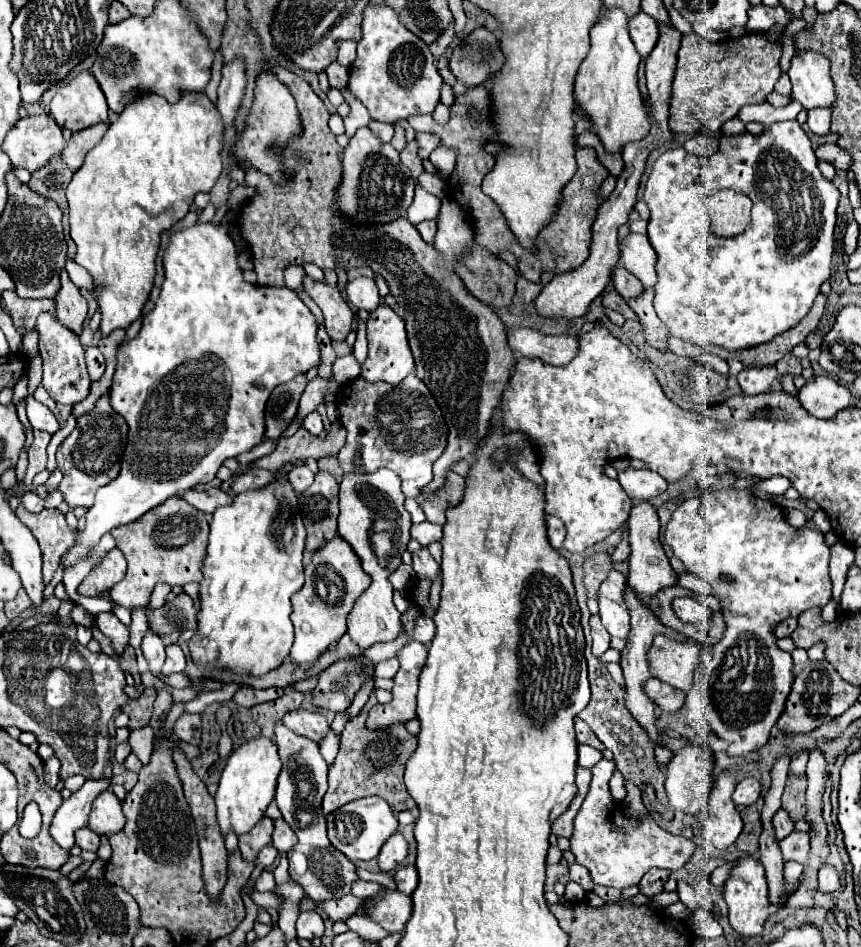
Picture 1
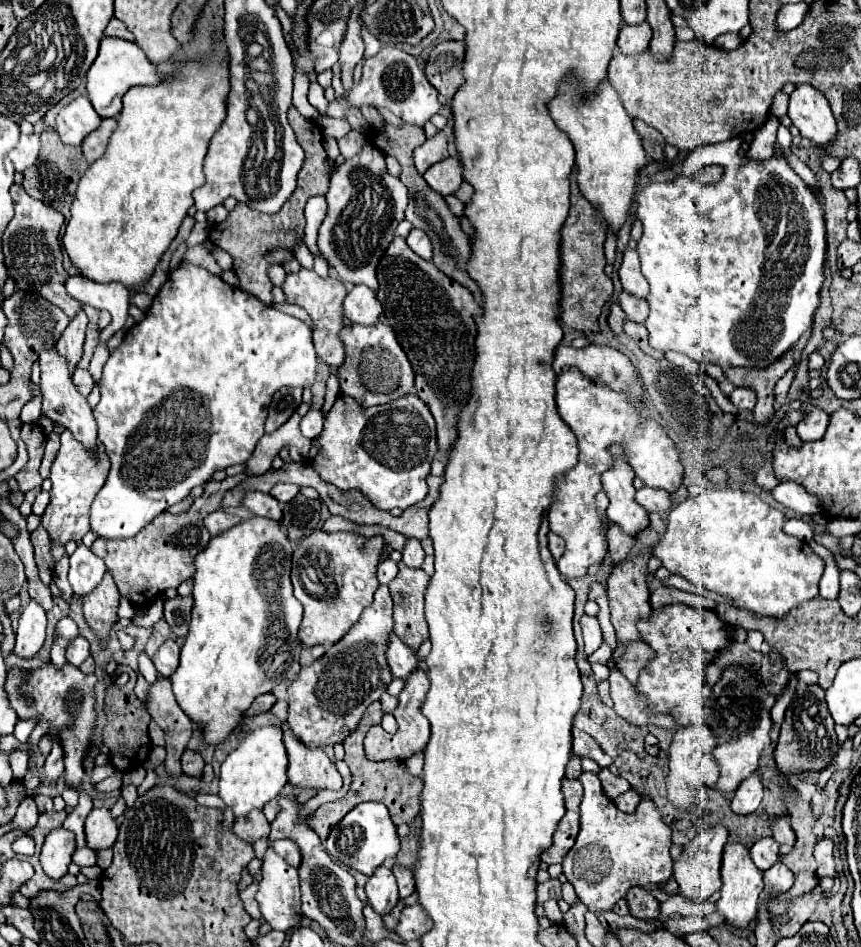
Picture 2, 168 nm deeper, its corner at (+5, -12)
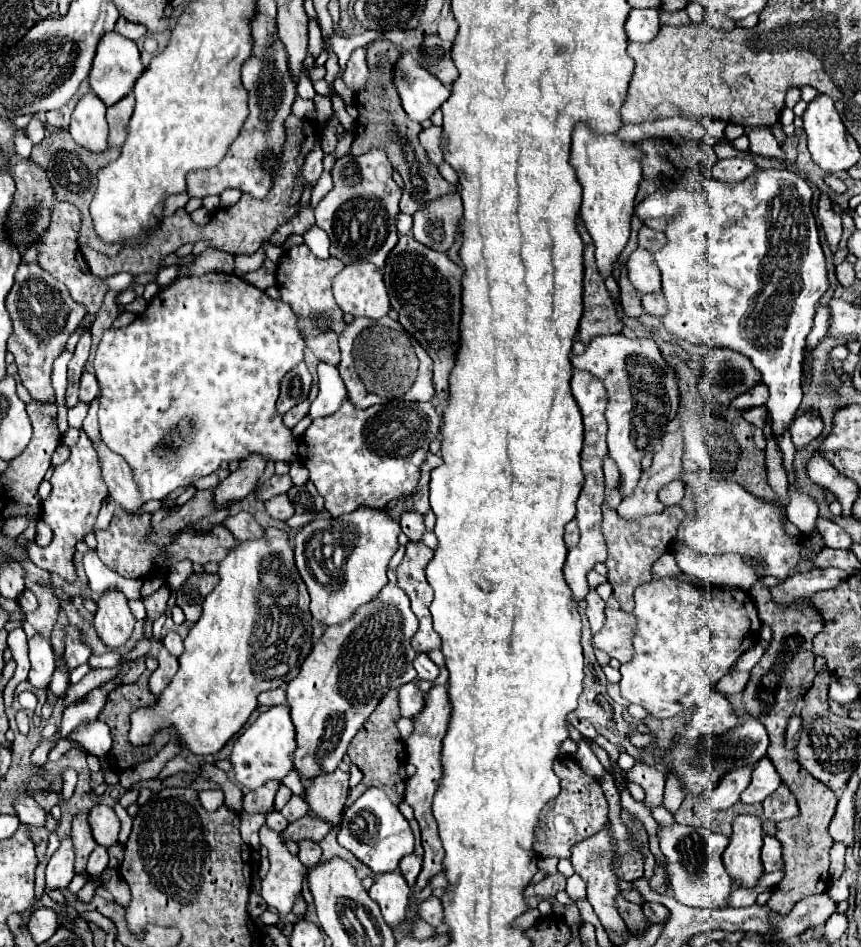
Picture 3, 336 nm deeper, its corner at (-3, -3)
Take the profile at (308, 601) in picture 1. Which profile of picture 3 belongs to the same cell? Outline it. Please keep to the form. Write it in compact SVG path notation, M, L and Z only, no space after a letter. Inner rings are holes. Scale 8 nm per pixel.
M360 506L358 510L338 516L338 518L322 518L302 526L294 538L294 558L296 568L308 588L310 594L310 612L324 626L338 624L360 604L370 602L378 590L388 582L386 568L392 554L398 550L398 534L400 524L386 512L368 506ZM332 538L340 538L340 546L334 544Z

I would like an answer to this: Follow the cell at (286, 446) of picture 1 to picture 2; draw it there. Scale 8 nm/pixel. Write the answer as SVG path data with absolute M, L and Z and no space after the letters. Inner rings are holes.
M240 473L234 477L226 477L222 483L208 481L206 493L196 499L196 503L186 511L172 515L170 511L164 511L150 523L150 527L144 527L134 539L96 539L92 545L92 551L104 559L108 571L114 575L116 587L122 597L126 597L134 607L144 607L156 597L160 597L168 589L176 589L180 583L188 581L194 575L194 555L198 555L210 541L210 533L204 527L202 519L210 511L216 511L222 507L222 499L226 491L240 485L250 475Z

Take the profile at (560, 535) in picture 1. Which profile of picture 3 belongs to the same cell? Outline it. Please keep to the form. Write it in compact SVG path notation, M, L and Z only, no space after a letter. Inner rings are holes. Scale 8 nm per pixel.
M572 520L568 526L566 526L566 534L564 534L564 540L566 540L566 546L572 548L578 544L578 538L580 538L580 530L578 530L578 524L576 520Z

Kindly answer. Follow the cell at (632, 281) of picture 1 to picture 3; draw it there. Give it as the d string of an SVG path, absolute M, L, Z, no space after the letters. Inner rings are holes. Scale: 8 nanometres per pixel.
M662 292L642 296L642 306L644 306L644 312L648 312L652 316L664 316L666 314L666 300L664 300Z

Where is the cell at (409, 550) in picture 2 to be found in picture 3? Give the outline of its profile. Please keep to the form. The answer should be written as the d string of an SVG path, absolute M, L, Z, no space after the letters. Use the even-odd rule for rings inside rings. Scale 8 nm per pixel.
M414 510L402 512L402 516L400 516L400 526L402 526L402 532L404 532L410 540L414 540L414 542L418 542L418 540L422 538L424 530L426 530L426 526L424 526L424 516L418 514L418 512L414 512Z

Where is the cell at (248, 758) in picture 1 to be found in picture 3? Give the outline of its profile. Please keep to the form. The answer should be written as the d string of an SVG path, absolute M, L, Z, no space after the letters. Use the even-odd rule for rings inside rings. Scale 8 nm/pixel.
M278 704L268 708L258 716L258 720L244 730L244 734L236 740L234 752L230 756L236 772L236 780L242 788L256 790L264 786L268 780L282 780L292 770L290 754L296 748L294 724L290 720L288 704Z

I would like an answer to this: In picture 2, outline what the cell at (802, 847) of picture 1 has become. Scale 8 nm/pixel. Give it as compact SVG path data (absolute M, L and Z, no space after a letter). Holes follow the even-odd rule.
M786 817L776 819L772 823L772 833L774 833L774 839L780 843L780 855L788 855L796 845L796 835L790 821Z

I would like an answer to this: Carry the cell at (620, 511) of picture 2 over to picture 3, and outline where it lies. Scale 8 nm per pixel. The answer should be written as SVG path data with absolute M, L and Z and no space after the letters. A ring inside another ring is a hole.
M624 334L596 336L584 354L572 356L572 366L592 372L608 392L608 452L622 474L622 496L630 496L640 478L640 460L664 436L678 410L676 370L664 360L658 344L650 338L628 338Z

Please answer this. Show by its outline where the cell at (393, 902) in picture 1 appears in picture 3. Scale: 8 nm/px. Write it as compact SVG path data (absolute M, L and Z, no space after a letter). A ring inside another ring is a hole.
M436 896L426 898L420 904L420 918L426 920L428 924L432 924L432 926L440 926L442 918L444 918L444 908L442 908L440 898L436 898Z

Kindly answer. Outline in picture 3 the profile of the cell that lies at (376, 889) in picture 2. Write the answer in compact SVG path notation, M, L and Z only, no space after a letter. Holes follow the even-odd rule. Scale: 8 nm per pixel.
M388 872L376 876L374 886L370 888L370 898L380 906L382 918L390 928L398 928L406 918L410 888L400 872Z

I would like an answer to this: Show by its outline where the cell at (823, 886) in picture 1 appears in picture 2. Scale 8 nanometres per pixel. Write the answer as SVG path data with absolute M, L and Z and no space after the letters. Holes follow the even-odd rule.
M822 839L814 847L814 857L818 861L818 879L832 879L836 875L834 871L834 843L830 839Z

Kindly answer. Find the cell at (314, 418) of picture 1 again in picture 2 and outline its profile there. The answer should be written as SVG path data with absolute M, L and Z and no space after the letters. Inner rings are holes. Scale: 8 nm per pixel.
M310 409L310 411L306 413L306 417L302 419L302 423L300 423L300 431L302 431L304 437L314 439L314 437L318 437L318 435L322 433L322 425L324 425L322 411L318 411L318 409Z

